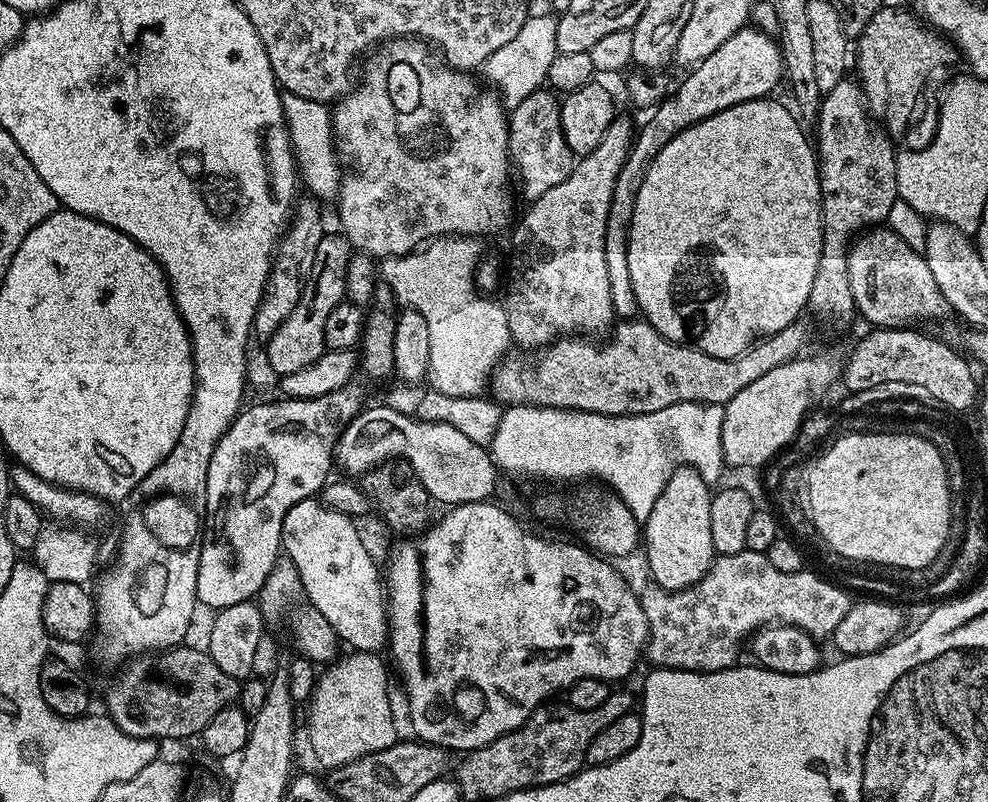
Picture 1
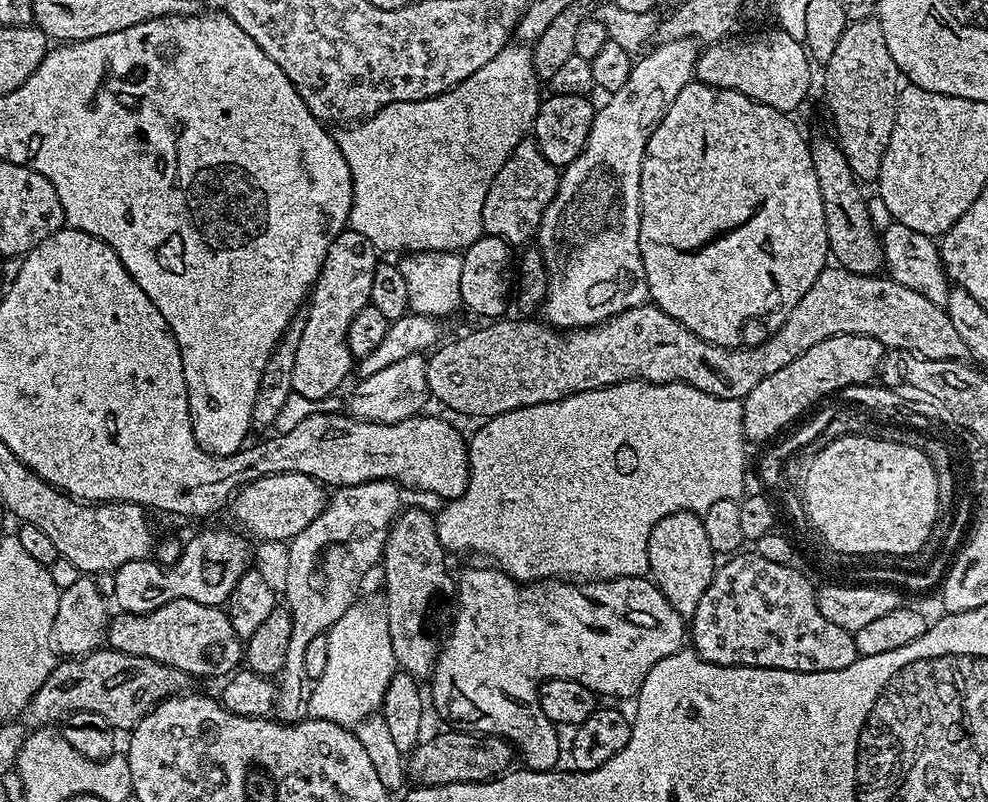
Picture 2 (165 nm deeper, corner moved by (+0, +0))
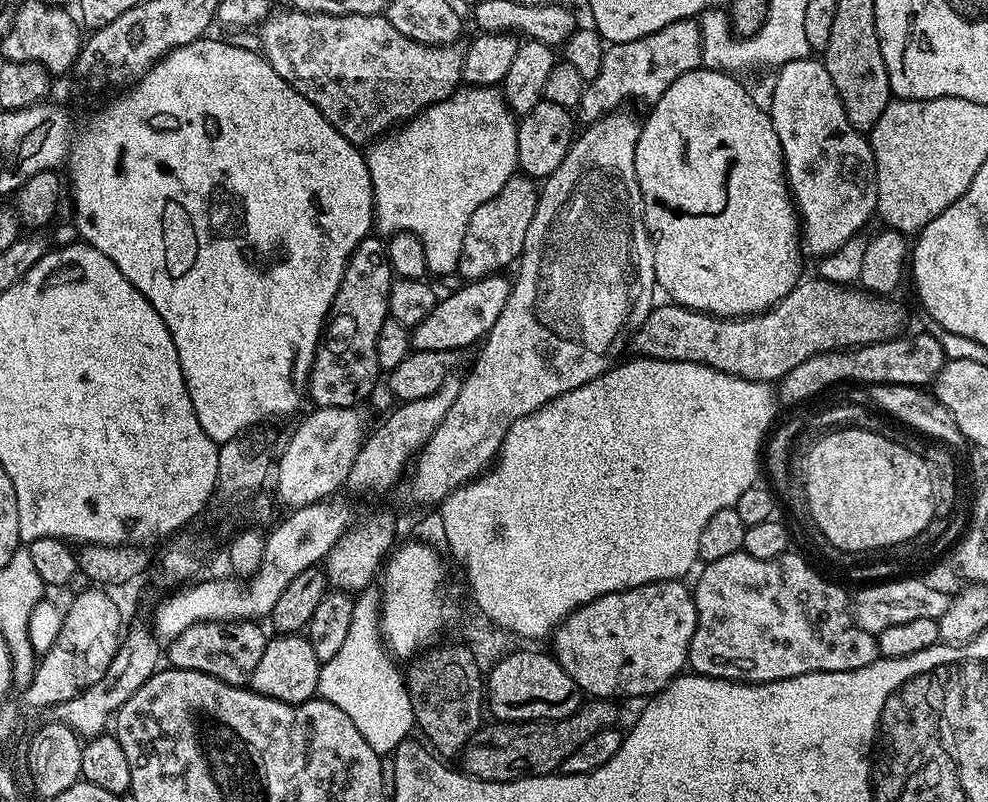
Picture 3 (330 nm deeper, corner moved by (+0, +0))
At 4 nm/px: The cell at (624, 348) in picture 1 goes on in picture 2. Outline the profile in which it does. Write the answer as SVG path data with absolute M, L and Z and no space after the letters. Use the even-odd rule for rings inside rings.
M826 266L822 274L818 274L814 286L810 286L810 290L802 294L798 306L794 306L783 324L773 331L776 333L769 340L762 341L757 348L737 346L726 349L706 342L651 302L611 316L593 327L573 328L568 331L553 328L539 319L532 320L536 318L508 319L493 319L484 324L485 328L476 328L449 344L441 343L427 357L426 378L433 401L437 400L450 411L461 412L464 416L491 418L520 407L538 406L539 403L554 402L583 391L598 390L628 380L643 380L654 384L684 383L718 398L743 401L750 390L754 390L754 386L762 382L762 378L770 378L770 374L782 370L782 366L790 366L790 362L806 354L810 346L842 334L878 338L885 349L915 352L918 356L925 356L927 360L964 362L970 356L966 342L962 342L958 330L954 330L954 322L950 322L947 307L936 305L917 291L907 289L891 278L880 274L859 276L839 266Z

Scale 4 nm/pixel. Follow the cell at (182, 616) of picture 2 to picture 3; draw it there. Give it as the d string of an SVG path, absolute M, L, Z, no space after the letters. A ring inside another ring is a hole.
M250 620L198 622L170 641L166 648L167 663L173 668L210 674L227 684L247 685L270 639L269 633L264 633L260 627Z

